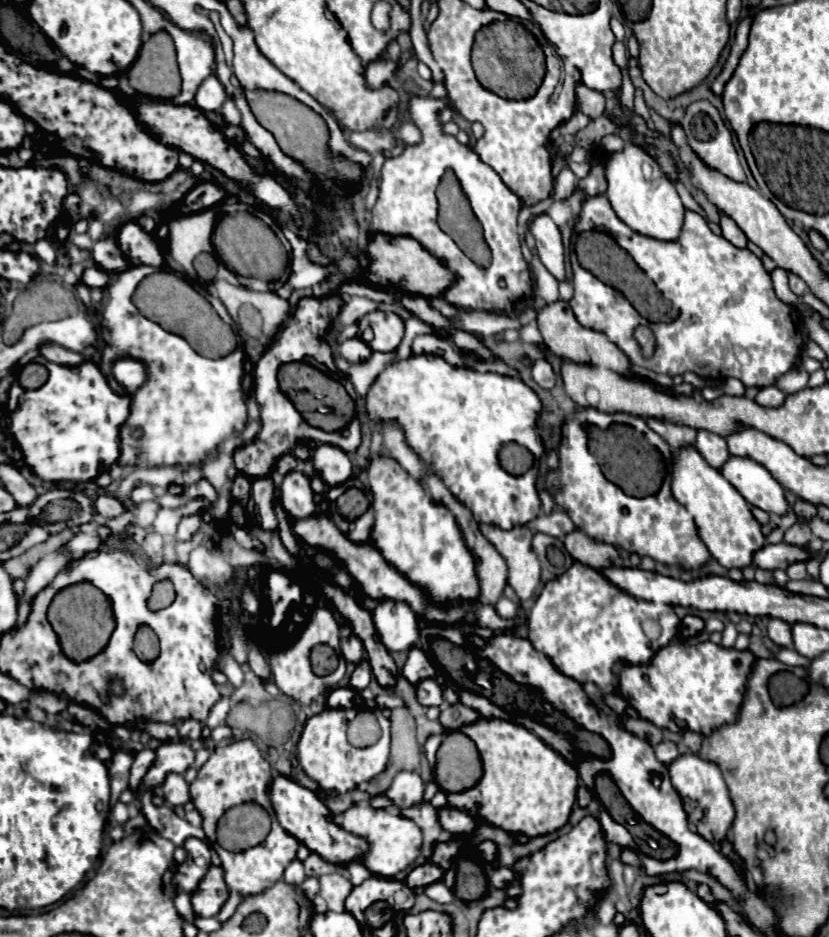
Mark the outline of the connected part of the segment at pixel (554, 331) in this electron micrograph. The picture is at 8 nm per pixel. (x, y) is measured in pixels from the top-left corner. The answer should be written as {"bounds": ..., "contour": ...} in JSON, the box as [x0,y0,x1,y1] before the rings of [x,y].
{"bounds":[536,299,632,375],"contour":[[[560,299],[560,301],[554,301],[554,303],[538,309],[536,311],[536,323],[538,323],[538,329],[544,337],[544,345],[554,355],[566,357],[566,359],[576,361],[576,363],[590,363],[590,365],[596,365],[602,369],[610,369],[610,371],[616,371],[618,375],[632,375],[630,359],[614,343],[610,343],[604,333],[582,327],[576,321],[576,317],[574,317],[574,313],[566,301]]]}

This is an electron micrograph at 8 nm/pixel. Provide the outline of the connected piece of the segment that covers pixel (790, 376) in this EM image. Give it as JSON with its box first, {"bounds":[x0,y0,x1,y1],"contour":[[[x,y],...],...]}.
{"bounds":[774,367,810,395],"contour":[[[794,367],[792,371],[788,371],[788,373],[784,373],[782,377],[778,377],[774,385],[776,385],[782,393],[792,395],[792,393],[798,393],[800,389],[806,387],[808,377],[810,377],[810,375],[808,375],[802,367]]]}

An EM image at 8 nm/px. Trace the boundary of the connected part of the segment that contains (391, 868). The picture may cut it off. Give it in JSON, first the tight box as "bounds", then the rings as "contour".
{"bounds":[340,805,420,877],"contour":[[[352,805],[342,813],[340,827],[368,841],[368,851],[364,853],[360,863],[372,875],[394,877],[420,855],[420,829],[416,827],[416,823],[412,823],[410,819],[404,819],[402,815],[392,815],[384,809],[372,809],[370,805]]]}

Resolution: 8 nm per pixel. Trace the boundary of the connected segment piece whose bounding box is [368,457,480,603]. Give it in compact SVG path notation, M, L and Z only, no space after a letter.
M376 457L368 469L368 487L376 513L372 539L384 559L408 581L416 583L436 603L456 603L456 599L478 599L476 563L460 539L460 529L452 513L440 503L432 503L418 479L412 479L394 459Z

